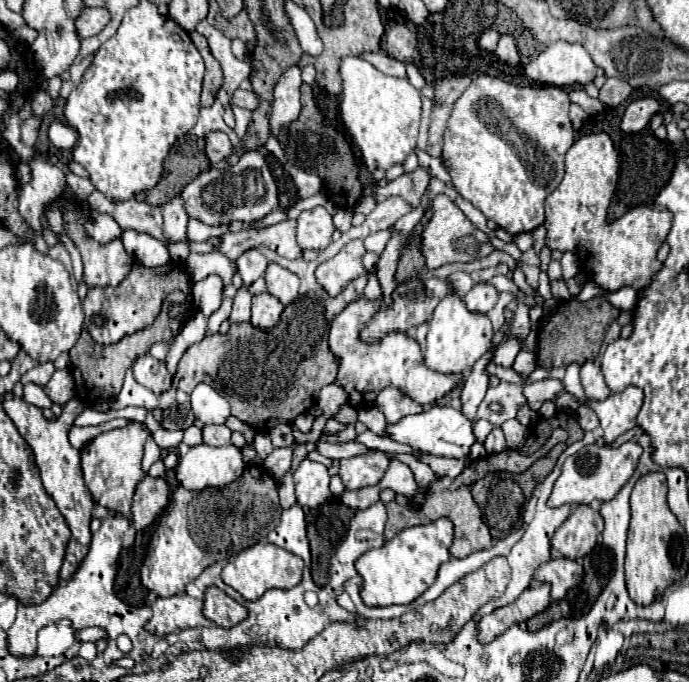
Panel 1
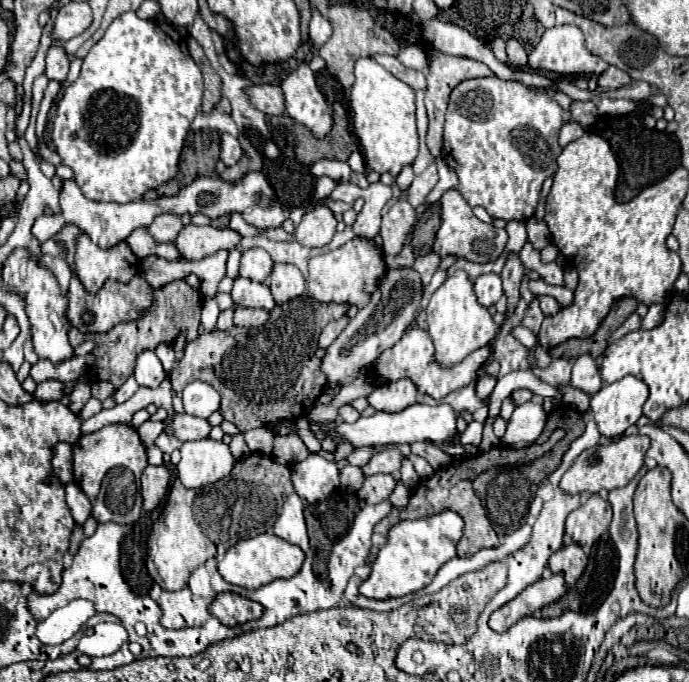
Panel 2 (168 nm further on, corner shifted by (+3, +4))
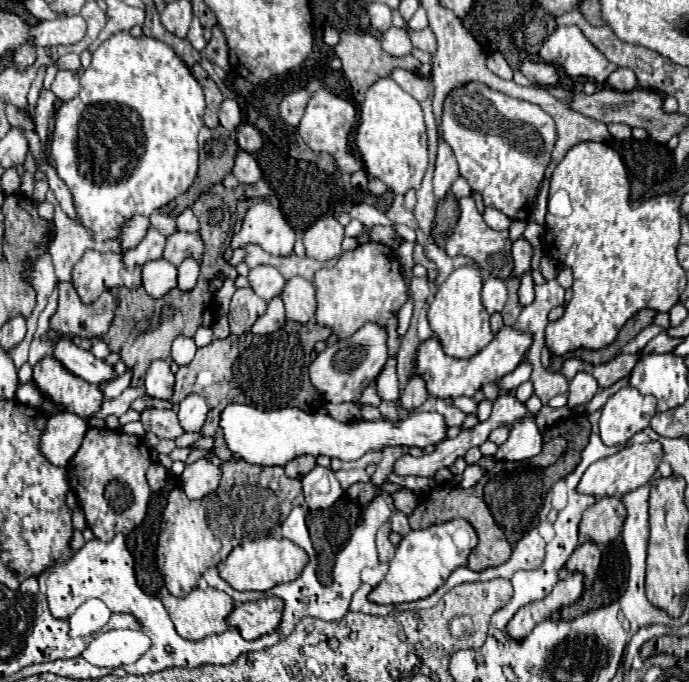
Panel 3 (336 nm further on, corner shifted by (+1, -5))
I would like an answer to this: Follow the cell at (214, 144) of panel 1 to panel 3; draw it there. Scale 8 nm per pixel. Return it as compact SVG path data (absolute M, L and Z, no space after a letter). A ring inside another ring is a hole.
M244 150L238 152L236 166L234 166L232 172L234 172L234 176L238 178L240 184L256 184L260 180L260 176L262 176L256 160L248 152L244 152Z

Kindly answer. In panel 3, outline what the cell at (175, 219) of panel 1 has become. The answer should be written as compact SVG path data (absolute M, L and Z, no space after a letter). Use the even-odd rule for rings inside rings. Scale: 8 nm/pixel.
M148 230L148 234L144 236L144 240L138 246L134 246L134 248L130 248L130 250L126 250L122 254L124 266L132 270L136 264L142 266L142 264L146 264L150 260L162 258L164 242L166 242L166 236L164 234L160 234L158 230Z

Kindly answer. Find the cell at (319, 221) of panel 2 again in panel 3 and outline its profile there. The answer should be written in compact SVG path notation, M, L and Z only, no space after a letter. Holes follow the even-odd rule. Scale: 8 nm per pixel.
M324 216L304 232L306 256L320 262L338 258L342 254L340 248L342 240L344 240L344 226L334 216Z

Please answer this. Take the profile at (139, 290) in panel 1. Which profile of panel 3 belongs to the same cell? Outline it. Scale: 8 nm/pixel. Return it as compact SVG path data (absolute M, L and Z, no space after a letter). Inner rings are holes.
M58 282L58 308L50 318L48 338L96 338L106 334L112 324L114 304L110 292L104 292L92 304L82 304L72 282Z

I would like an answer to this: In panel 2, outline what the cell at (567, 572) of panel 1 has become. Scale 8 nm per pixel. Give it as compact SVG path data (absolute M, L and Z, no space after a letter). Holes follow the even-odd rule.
M570 543L570 545L558 549L556 553L550 555L548 569L552 573L562 573L564 575L564 583L570 589L570 587L574 587L574 583L584 573L586 561L588 561L588 557L584 555L582 547L576 545L576 543Z

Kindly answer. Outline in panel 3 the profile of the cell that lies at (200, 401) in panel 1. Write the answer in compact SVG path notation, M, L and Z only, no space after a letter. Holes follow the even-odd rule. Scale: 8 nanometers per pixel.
M192 394L188 398L184 398L180 402L180 410L178 410L178 420L184 428L184 432L198 432L206 420L206 400L198 394Z

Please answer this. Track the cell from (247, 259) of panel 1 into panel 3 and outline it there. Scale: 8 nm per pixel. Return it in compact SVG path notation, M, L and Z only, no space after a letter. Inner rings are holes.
M272 266L252 268L250 274L248 274L248 280L250 280L252 290L266 302L270 302L274 296L280 296L280 292L286 284L284 276Z

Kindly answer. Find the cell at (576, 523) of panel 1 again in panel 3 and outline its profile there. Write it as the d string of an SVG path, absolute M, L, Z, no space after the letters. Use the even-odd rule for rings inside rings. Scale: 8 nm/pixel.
M606 496L584 510L580 534L588 536L596 544L608 544L622 532L624 520L626 506L622 504L622 498Z

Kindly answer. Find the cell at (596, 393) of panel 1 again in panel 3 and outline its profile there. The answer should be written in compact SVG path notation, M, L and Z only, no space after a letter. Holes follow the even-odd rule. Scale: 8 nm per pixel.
M578 372L570 382L568 406L576 408L580 404L586 404L594 398L596 392L598 392L598 382L594 380L594 376L588 374L588 372Z

